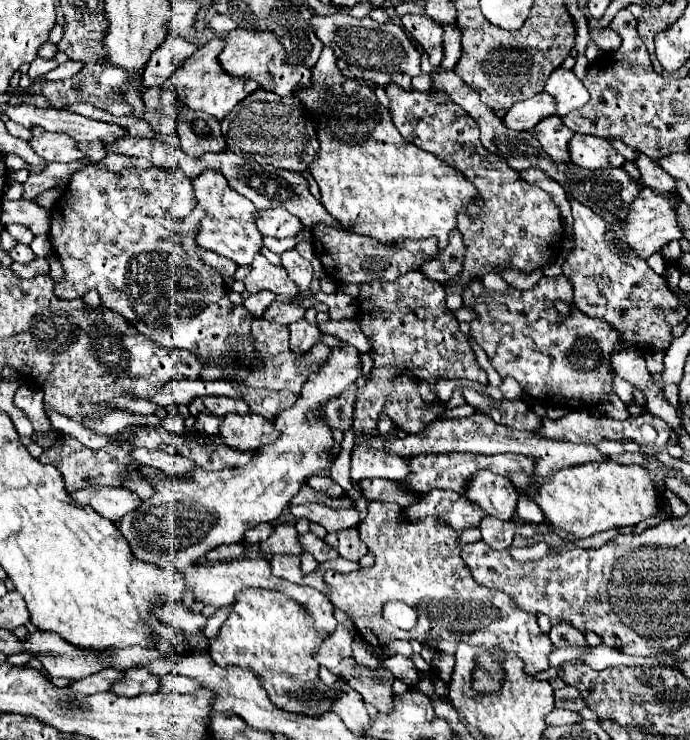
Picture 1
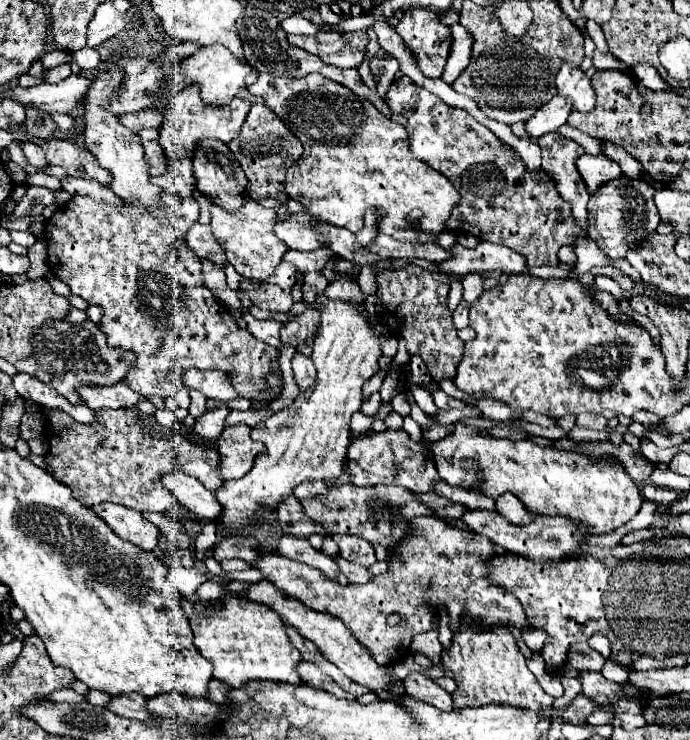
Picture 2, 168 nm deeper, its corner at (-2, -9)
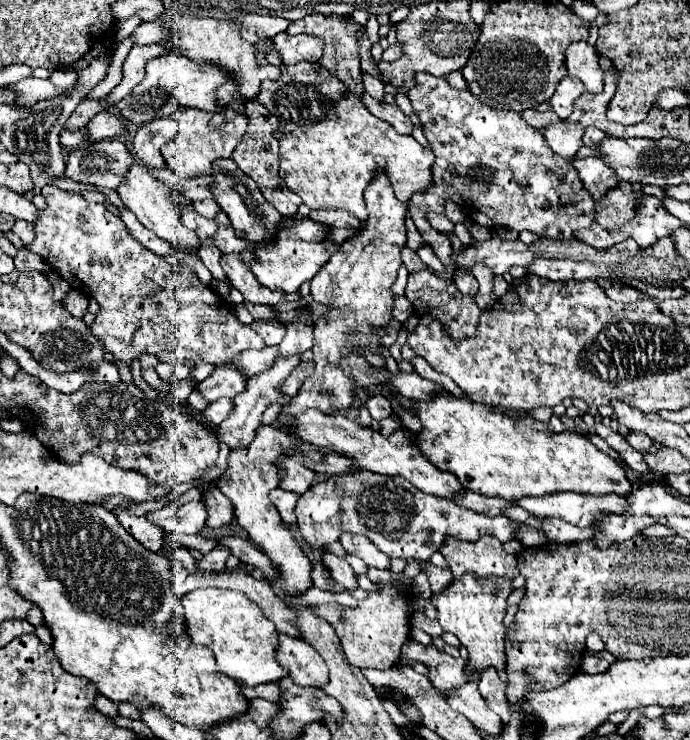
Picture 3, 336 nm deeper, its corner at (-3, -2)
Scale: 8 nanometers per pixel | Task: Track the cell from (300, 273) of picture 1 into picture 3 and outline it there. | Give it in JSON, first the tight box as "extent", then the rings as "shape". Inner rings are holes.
{"extent":[215,356,301,450],"shape":[[[299,356],[279,358],[279,360],[275,360],[273,368],[269,368],[269,370],[265,370],[265,372],[261,372],[261,374],[255,374],[255,376],[251,376],[251,378],[247,380],[245,392],[233,398],[235,408],[233,408],[231,416],[229,416],[229,418],[217,428],[217,432],[215,432],[215,438],[219,440],[219,444],[225,444],[229,450],[247,448],[247,446],[251,444],[251,440],[253,440],[253,436],[255,436],[255,428],[261,424],[263,410],[265,410],[271,402],[275,402],[275,400],[281,396],[281,392],[277,390],[277,386],[285,380],[287,374],[291,374],[291,370],[293,370],[299,362],[301,362]]]}

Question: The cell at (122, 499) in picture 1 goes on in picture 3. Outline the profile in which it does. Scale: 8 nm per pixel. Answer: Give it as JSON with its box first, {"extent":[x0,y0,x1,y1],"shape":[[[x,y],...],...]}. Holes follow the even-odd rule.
{"extent":[115,510,163,552],"shape":[[[115,510],[115,516],[117,516],[119,524],[139,544],[143,544],[151,552],[159,552],[159,548],[163,544],[163,534],[159,532],[159,528],[155,528],[155,524],[147,524],[147,520],[143,520],[143,516],[139,516],[139,518],[131,516],[127,510]]]}

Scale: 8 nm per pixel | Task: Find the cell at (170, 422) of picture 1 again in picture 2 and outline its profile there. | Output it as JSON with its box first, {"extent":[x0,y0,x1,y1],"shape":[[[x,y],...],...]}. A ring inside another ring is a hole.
{"extent":[154,409,176,429],"shape":[[[158,409],[154,413],[154,417],[156,417],[156,423],[162,425],[164,429],[172,429],[174,423],[176,423],[176,415],[172,411],[168,411],[168,409]]]}

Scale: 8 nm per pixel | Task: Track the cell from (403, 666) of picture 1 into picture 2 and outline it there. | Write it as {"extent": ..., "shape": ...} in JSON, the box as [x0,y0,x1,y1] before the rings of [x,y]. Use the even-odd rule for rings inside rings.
{"extent":[404,673,452,711],"shape":[[[410,673],[404,679],[404,689],[406,689],[406,695],[410,695],[410,697],[414,697],[418,701],[430,703],[430,705],[434,705],[434,707],[438,707],[442,711],[452,709],[450,693],[440,689],[432,679],[424,677],[422,673]]]}

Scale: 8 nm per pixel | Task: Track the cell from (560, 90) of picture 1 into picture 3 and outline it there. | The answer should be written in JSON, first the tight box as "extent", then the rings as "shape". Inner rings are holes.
{"extent":[567,40,603,94],"shape":[[[587,40],[573,42],[567,48],[567,74],[579,76],[585,84],[585,90],[591,94],[599,94],[603,90],[603,70],[599,66],[599,54],[595,46],[587,44]]]}

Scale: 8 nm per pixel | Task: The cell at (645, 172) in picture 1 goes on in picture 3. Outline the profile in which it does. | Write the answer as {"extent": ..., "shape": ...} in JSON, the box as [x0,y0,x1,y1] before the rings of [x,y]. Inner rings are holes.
{"extent":[583,126,607,146],"shape":[[[587,126],[587,128],[585,128],[585,134],[583,134],[583,144],[585,144],[585,146],[593,146],[593,144],[599,144],[599,140],[605,140],[605,138],[607,138],[607,136],[605,136],[601,130]]]}

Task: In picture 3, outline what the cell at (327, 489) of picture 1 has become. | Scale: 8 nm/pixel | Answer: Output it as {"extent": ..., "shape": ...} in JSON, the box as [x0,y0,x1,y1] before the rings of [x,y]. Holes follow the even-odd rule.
{"extent":[275,460,315,494],"shape":[[[277,460],[275,464],[285,472],[285,476],[279,478],[279,488],[303,494],[303,492],[307,492],[307,488],[313,486],[315,472],[311,472],[309,468],[303,468],[299,462],[295,462],[295,460]]]}

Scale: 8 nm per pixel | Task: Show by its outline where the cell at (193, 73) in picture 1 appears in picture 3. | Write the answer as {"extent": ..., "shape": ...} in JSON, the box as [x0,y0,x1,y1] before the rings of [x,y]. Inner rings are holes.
{"extent":[163,108,247,178],"shape":[[[187,108],[177,114],[179,132],[177,136],[163,146],[163,158],[169,170],[173,170],[179,178],[197,178],[197,176],[211,176],[213,174],[213,162],[219,158],[229,158],[235,146],[241,142],[241,136],[247,128],[247,118],[235,116],[231,124],[223,124],[219,130],[209,128],[209,120],[213,118],[213,112],[203,112],[195,108]]]}

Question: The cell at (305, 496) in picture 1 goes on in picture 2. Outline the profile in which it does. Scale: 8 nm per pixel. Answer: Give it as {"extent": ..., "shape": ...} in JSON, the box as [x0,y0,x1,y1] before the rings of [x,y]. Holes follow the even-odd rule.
{"extent":[300,483,432,549],"shape":[[[352,483],[346,485],[332,485],[328,495],[320,495],[318,499],[300,501],[304,513],[310,519],[322,523],[330,535],[334,533],[348,533],[348,535],[362,535],[366,541],[374,541],[384,545],[386,549],[390,543],[398,543],[402,535],[406,535],[406,521],[418,515],[432,515],[428,507],[424,507],[416,497],[396,485],[378,485],[378,487],[354,487]]]}

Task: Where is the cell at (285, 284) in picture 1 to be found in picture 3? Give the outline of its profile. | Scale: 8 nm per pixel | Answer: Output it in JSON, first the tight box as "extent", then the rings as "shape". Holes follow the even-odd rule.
{"extent":[221,254,285,306],"shape":[[[223,254],[221,266],[223,266],[229,282],[243,294],[245,300],[249,300],[253,304],[275,306],[285,296],[281,290],[269,290],[269,288],[261,286],[253,278],[251,268],[243,262],[243,258],[239,254]]]}

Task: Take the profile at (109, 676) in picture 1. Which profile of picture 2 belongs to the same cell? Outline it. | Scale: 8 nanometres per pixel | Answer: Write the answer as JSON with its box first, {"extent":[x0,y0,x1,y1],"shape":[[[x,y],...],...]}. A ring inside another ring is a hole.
{"extent":[106,693,150,719],"shape":[[[124,693],[124,695],[112,697],[106,709],[110,709],[116,715],[128,717],[128,719],[146,719],[146,715],[150,713],[144,709],[144,701],[146,699],[138,693]]]}

